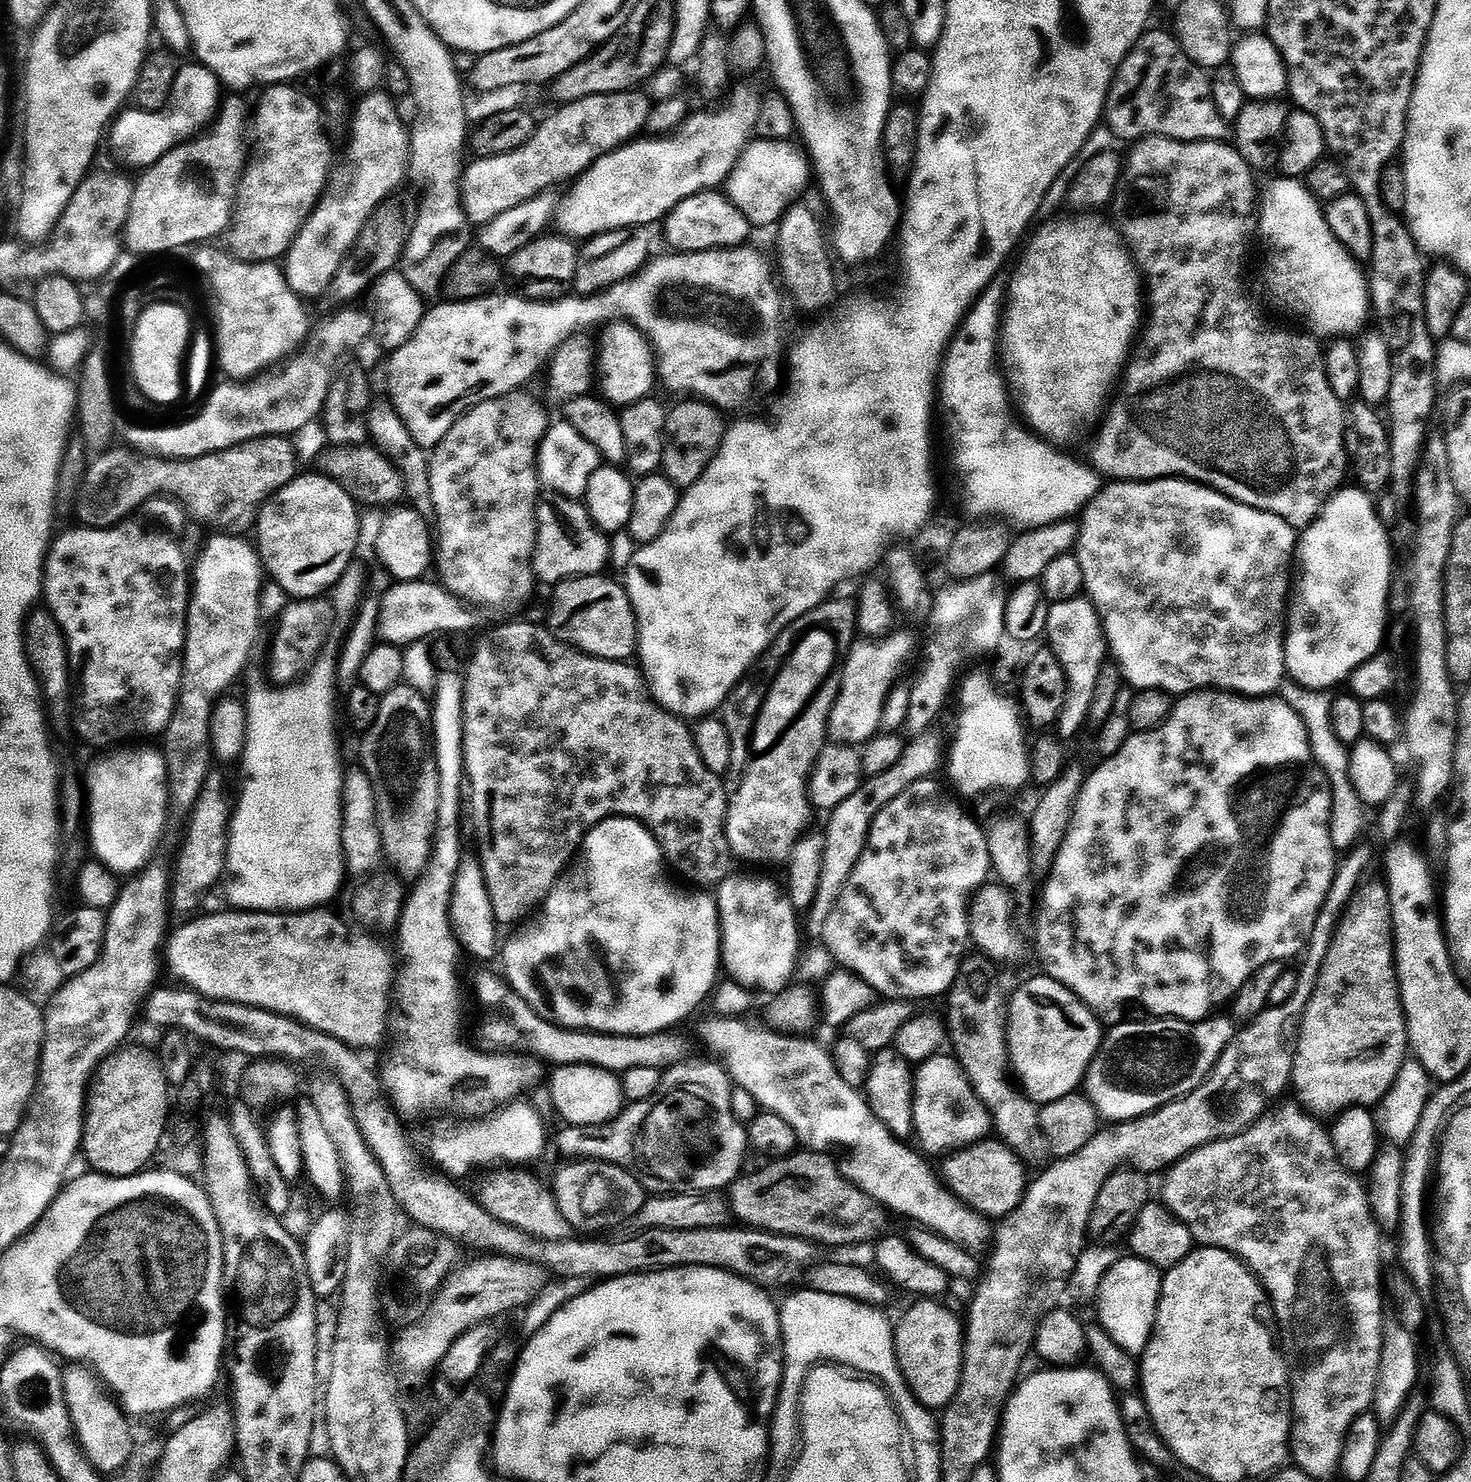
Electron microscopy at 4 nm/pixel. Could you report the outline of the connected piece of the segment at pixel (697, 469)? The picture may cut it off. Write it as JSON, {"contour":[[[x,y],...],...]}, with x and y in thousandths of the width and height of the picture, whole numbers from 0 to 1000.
{"contour":[[[475,269],[466,270],[468,270],[466,273],[462,273],[454,278],[454,284],[451,288],[453,299],[450,318],[460,328],[467,328],[477,323],[477,320],[487,308],[494,291],[494,285],[492,286],[494,281],[489,275]]]}

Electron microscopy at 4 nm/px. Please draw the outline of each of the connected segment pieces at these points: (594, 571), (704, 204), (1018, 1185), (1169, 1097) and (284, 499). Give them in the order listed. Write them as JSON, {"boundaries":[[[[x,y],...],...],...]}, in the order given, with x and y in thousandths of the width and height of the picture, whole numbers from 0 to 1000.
{"boundaries":[[[[378,336],[375,338],[378,347],[386,351],[386,356],[378,356],[378,362],[371,366],[368,363],[368,355],[366,355],[364,372],[362,375],[362,383],[368,395],[377,395],[381,391],[390,391],[392,389],[407,389],[415,381],[415,364],[406,356],[396,339],[388,336]]],[[[489,128],[475,130],[466,134],[458,143],[455,143],[451,149],[451,159],[460,171],[485,170],[487,167],[502,167],[509,164],[508,159],[513,157],[513,152],[499,139],[499,136]]],[[[671,768],[657,776],[645,779],[641,784],[644,800],[661,818],[669,822],[685,822],[695,811],[700,800],[700,789],[693,779],[677,768]]],[[[780,687],[778,691],[762,690],[750,697],[748,709],[740,720],[739,739],[751,756],[773,756],[793,745],[804,742],[818,733],[819,729],[816,726],[805,723],[805,721],[810,721],[813,713],[821,713],[821,710],[813,707],[813,699],[808,699],[808,691],[802,694],[802,688]]],[[[202,321],[201,324],[187,333],[177,343],[173,354],[174,359],[173,369],[177,373],[177,380],[180,387],[194,399],[201,405],[211,405],[220,403],[227,397],[234,386],[243,374],[242,369],[245,367],[245,345],[239,334],[234,329],[222,321],[207,321]]]]}

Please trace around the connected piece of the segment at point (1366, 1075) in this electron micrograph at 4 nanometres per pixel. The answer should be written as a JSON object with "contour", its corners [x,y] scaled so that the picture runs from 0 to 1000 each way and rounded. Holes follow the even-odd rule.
{"contour":[[[928,593],[920,603],[911,620],[898,657],[895,667],[893,669],[893,675],[900,675],[900,704],[880,702],[880,712],[884,714],[886,713],[886,729],[889,731],[889,734],[884,735],[882,742],[893,754],[908,754],[916,748],[932,748],[937,746],[946,735],[949,723],[953,721],[955,713],[952,711],[952,707],[954,709],[958,706],[956,687],[947,650],[946,609],[944,597],[940,593]],[[908,680],[911,680],[911,683],[916,680],[916,686],[911,686],[911,688],[908,688]]]}

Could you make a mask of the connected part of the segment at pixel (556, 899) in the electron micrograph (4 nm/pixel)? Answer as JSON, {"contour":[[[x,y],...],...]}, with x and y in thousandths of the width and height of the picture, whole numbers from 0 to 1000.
{"contour":[[[417,552],[415,553],[410,553],[408,556],[403,556],[400,558],[399,563],[397,564],[397,569],[394,571],[394,574],[391,578],[390,582],[381,590],[381,593],[379,594],[377,598],[374,601],[374,603],[370,607],[368,612],[361,619],[362,623],[357,623],[354,630],[346,636],[345,638],[342,638],[341,640],[341,648],[343,645],[343,656],[342,658],[344,659],[345,664],[347,665],[348,669],[351,669],[355,673],[362,681],[366,681],[366,677],[370,675],[373,677],[373,680],[375,682],[374,684],[375,688],[377,689],[382,694],[390,694],[396,695],[398,696],[404,697],[413,697],[416,699],[424,699],[425,700],[428,699],[442,699],[445,696],[453,696],[459,694],[460,690],[462,688],[465,688],[479,674],[480,675],[485,671],[485,667],[488,664],[488,659],[487,660],[487,655],[489,657],[491,653],[491,643],[489,641],[489,614],[487,612],[486,607],[483,604],[479,603],[476,601],[468,601],[470,602],[462,602],[458,597],[454,594],[454,591],[451,589],[453,586],[453,581],[451,579],[451,575],[449,573],[449,570],[446,566],[443,565],[443,561],[435,555],[434,553],[426,553],[424,552]]]}

